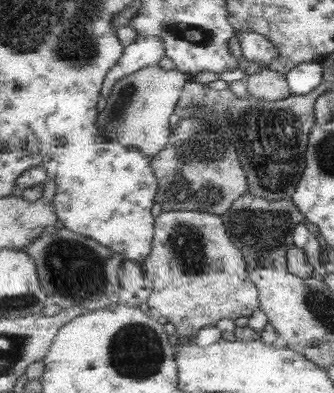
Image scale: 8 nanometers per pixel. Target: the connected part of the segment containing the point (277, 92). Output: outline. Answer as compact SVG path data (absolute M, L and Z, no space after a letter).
M264 68L261 72L247 77L251 97L265 101L281 101L292 96L288 75L277 70Z

